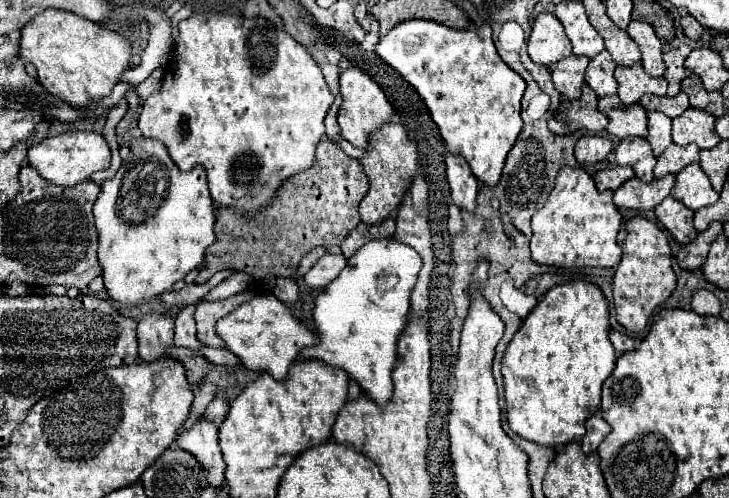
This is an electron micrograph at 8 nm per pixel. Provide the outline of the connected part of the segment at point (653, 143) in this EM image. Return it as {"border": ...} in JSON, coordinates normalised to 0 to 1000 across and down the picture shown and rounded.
{"border":[[[894,223],[889,227],[889,287],[894,295],[897,315],[905,315],[908,303],[922,287],[922,239],[911,227]]]}

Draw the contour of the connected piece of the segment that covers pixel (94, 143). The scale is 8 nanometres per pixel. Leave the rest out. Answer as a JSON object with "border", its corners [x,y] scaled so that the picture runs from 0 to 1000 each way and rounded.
{"border":[[[93,263],[77,275],[66,275],[58,287],[38,299],[38,327],[69,367],[77,371],[104,371],[123,359],[126,347],[148,339],[151,295],[134,267],[121,263]]]}

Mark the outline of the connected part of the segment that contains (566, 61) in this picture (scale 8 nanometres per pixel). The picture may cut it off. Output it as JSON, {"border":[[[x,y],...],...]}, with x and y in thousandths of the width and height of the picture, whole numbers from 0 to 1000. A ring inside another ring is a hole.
{"border":[[[774,114],[768,118],[765,131],[754,139],[760,175],[776,195],[776,199],[793,199],[798,191],[798,171],[801,171],[801,143],[807,135],[807,114]]]}

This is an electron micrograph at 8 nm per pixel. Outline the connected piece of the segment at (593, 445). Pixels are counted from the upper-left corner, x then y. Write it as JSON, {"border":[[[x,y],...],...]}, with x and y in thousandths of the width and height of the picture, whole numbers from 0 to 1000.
{"border":[[[818,825],[812,837],[804,841],[804,873],[801,873],[798,890],[796,890],[798,906],[801,906],[804,914],[815,910],[815,906],[820,902],[820,894],[826,890],[826,882],[829,882],[834,869],[837,869],[837,853],[826,841],[826,829]]]}

